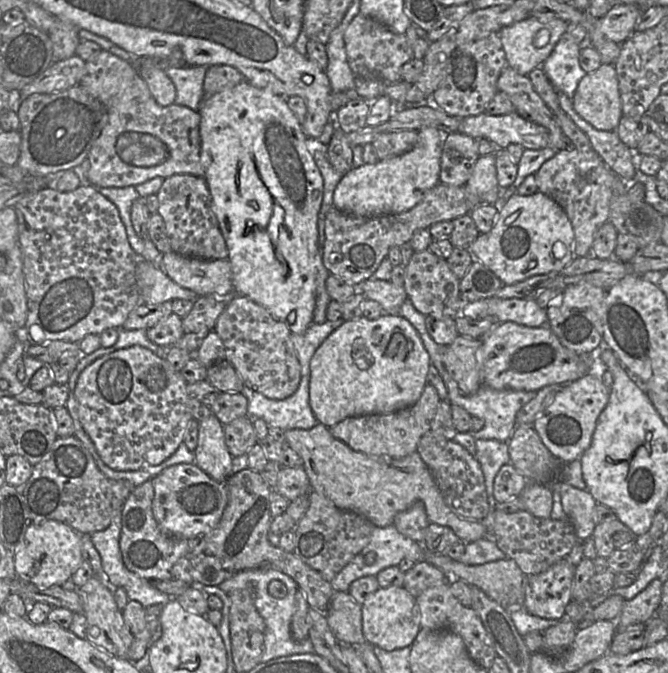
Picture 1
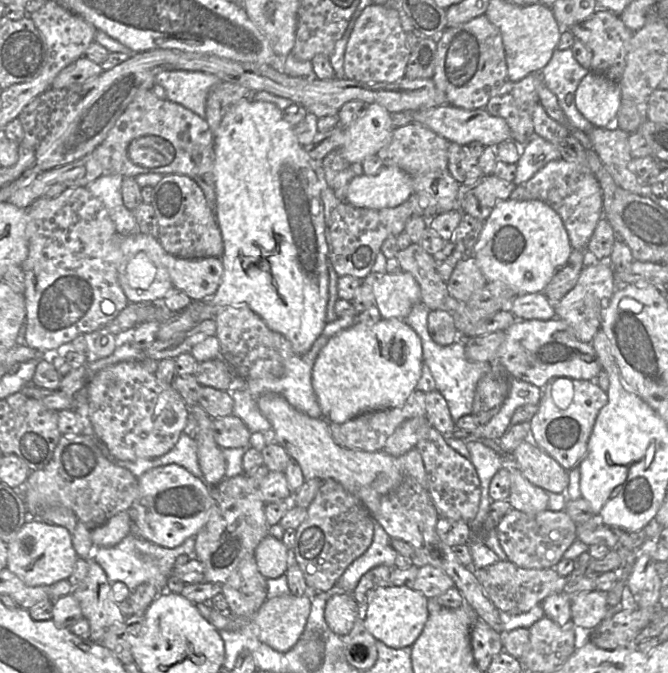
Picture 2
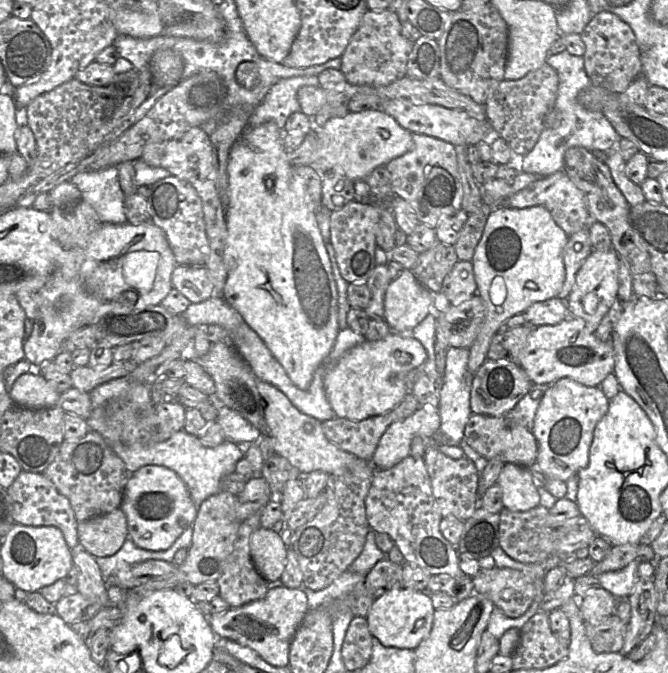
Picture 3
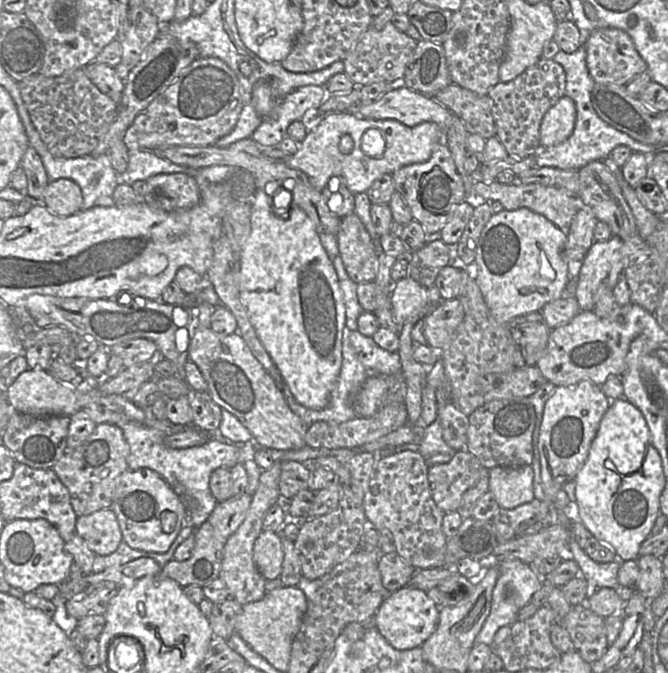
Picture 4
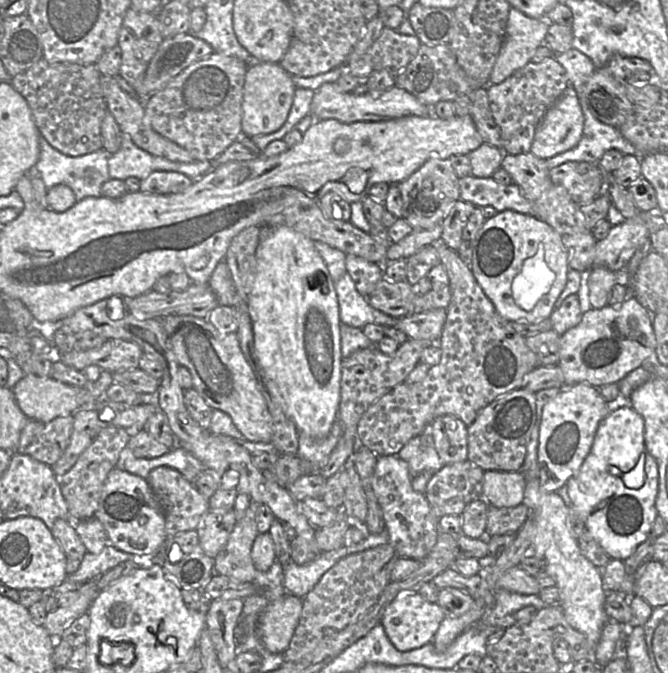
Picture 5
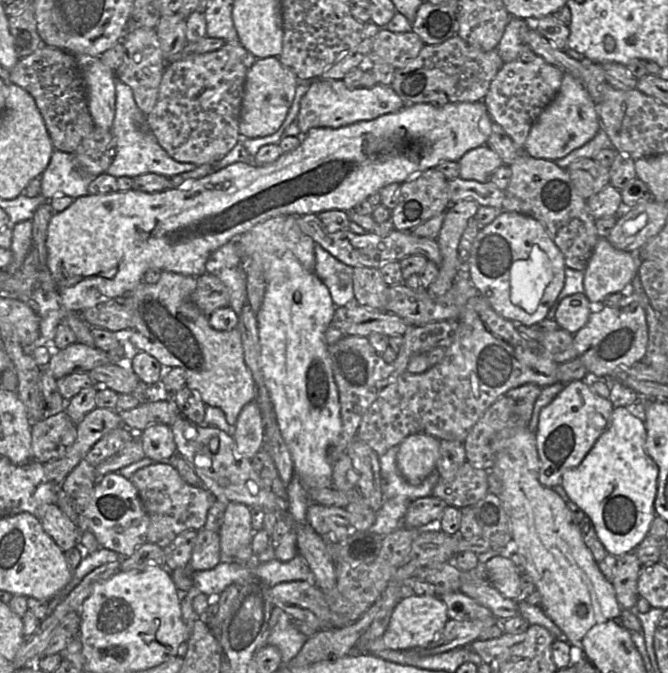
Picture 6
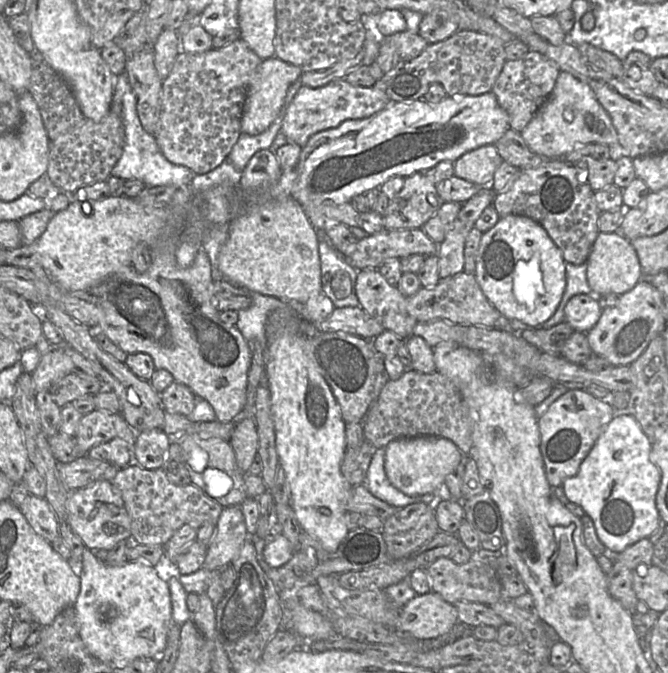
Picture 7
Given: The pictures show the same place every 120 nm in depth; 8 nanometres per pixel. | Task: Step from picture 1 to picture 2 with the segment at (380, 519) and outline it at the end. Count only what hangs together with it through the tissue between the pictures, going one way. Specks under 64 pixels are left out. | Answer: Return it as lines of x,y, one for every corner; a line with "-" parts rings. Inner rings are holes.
265,393
258,398
257,405
275,431
278,444
300,465
305,480
318,478
337,481
364,503
373,518
377,515
382,497
395,489
406,477
413,477
428,491
423,459
416,448
398,457
383,450
367,452
348,449
335,442
326,419
312,418
296,410
279,394

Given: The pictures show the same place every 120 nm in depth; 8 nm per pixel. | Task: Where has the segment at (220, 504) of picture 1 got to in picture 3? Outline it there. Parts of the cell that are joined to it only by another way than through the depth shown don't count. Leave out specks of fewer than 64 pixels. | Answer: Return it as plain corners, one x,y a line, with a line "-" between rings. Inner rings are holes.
157,465
143,466
130,475
120,509
127,519
128,537
139,548
150,551
169,549
198,514
182,479
171,469

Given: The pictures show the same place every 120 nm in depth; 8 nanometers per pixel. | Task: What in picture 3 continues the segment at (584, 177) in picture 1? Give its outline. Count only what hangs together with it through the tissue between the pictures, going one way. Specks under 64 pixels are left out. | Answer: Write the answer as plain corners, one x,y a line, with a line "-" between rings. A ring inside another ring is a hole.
564,170
557,171
532,182
529,186
510,196
507,200
507,205
512,208
544,206
550,212
557,225
568,236
583,228
589,228
592,222
584,193
572,182

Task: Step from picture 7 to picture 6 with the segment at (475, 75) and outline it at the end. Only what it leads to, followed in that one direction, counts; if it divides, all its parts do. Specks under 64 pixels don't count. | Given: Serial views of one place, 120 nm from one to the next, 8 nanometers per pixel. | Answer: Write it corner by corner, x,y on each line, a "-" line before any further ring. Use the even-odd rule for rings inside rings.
454,35
441,44
425,44
414,59
404,67
395,70
391,87
405,104
429,103
431,95
438,91
444,92
452,103
482,101
492,79
503,64
497,47
490,51
482,51
469,45
460,36

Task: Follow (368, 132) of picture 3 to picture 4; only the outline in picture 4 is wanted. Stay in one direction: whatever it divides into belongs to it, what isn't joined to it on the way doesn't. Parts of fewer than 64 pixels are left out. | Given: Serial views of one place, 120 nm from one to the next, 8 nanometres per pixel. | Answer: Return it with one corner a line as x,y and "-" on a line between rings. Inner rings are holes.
353,111
331,112
331,113
328,113
327,115
324,116
323,120
320,122
320,124
314,130
309,131
307,133
304,140
299,143
299,148
298,148
297,152
295,152
293,155
291,155
288,159
278,159
278,160
283,160
289,167
291,167
293,169
298,169
298,170
304,172
308,176
311,185
319,191
322,191
323,188
325,187
325,185
327,184
328,180
332,176
336,175
338,177
342,177
344,179
346,186
350,192
352,192
353,194
357,194
360,192
366,192
368,190
368,188
371,186
371,184
383,174
392,174
394,171
396,171
397,169
399,169
403,166
414,164
414,163
425,162
430,157
431,152
434,148
434,145
436,145
439,142
444,142
444,127
440,127
436,123
433,123
433,122
422,122
422,123
419,123
419,124
413,126
413,127
409,127
409,126
406,126
395,119
367,119
367,118
363,118
363,117
357,115
-
368,129
379,130
380,133
382,134
384,140
385,140
385,150
380,156
376,156
376,157
367,156
361,149
362,136
-
344,134
349,135
353,140
353,149
350,153
347,153
347,154
341,153
339,151
339,148
338,148
339,139

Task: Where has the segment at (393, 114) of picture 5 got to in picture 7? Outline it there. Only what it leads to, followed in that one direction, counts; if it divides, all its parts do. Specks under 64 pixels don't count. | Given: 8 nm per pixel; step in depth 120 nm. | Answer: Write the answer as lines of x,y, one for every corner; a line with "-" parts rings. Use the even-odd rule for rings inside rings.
345,78
332,80
317,88
302,85
286,111
280,131
286,136
287,142
304,147
314,134
336,128
348,119
370,117
390,103
391,100
382,88
354,86

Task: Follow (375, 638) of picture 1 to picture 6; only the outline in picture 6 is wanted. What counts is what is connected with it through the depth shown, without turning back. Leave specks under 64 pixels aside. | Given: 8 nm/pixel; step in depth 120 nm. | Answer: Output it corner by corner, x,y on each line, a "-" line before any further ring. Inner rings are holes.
411,594
394,606
384,634
380,638
359,645
358,649
360,652
376,652
383,649
409,650
425,646
435,639
448,619
447,606
440,597

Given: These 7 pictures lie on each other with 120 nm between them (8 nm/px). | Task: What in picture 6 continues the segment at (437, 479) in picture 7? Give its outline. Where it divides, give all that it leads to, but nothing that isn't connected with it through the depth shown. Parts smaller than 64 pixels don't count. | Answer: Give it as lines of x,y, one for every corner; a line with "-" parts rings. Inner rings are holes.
426,433
407,436
399,445
397,468
411,485
421,484
436,468
440,439

